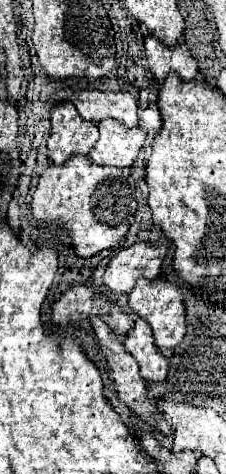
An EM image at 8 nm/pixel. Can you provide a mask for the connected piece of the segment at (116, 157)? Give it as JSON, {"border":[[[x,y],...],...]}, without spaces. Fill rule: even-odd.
{"border":[[[105,118],[97,126],[101,136],[89,158],[101,166],[131,168],[145,142],[145,132],[141,128],[127,128],[113,118]]]}

